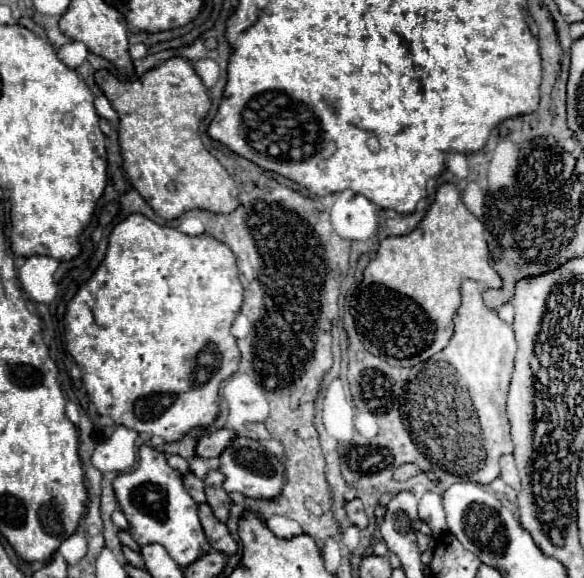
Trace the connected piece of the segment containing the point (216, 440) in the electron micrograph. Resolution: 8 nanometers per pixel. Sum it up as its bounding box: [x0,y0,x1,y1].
[195,429,235,457]

